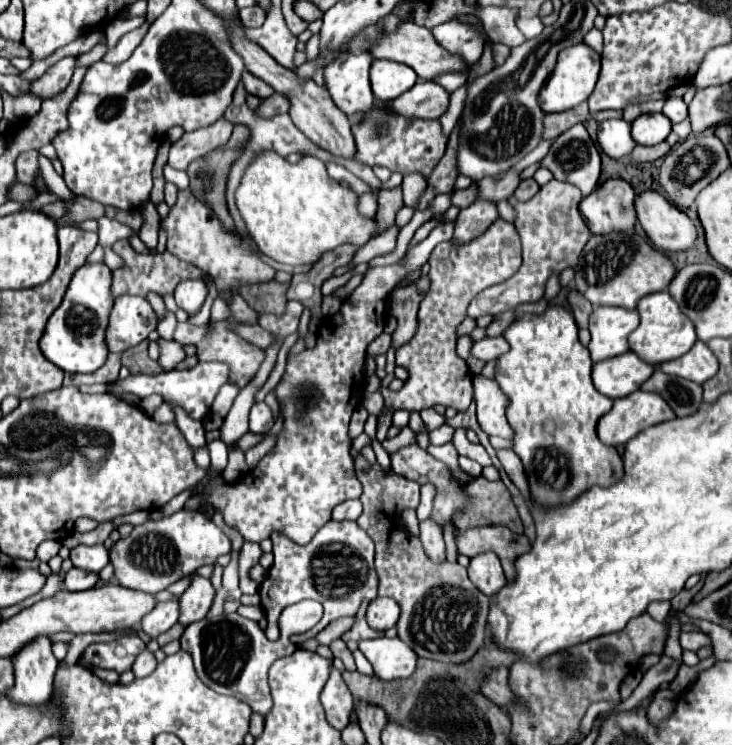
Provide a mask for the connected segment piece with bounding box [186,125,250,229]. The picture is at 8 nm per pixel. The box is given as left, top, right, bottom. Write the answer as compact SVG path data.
M236 125L234 133L232 133L232 137L230 137L230 141L226 145L220 145L216 151L208 153L206 157L200 157L200 159L192 161L188 165L188 169L186 169L186 173L190 177L190 189L192 189L192 193L200 201L204 201L206 205L210 205L214 209L214 213L220 217L220 221L228 229L234 227L234 221L232 221L232 215L230 215L228 205L226 205L226 181L228 181L228 173L230 173L232 163L236 161L236 157L240 157L240 153L242 153L244 145L248 143L248 139L250 139L250 129L246 125Z

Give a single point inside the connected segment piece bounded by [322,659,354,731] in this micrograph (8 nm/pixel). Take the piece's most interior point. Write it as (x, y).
(337, 701)

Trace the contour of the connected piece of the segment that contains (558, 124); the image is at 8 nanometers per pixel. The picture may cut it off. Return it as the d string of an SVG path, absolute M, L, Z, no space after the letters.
M580 103L574 109L562 111L562 113L550 113L544 115L544 139L556 139L558 135L562 135L566 129L570 129L576 123L584 123L588 119L588 103Z

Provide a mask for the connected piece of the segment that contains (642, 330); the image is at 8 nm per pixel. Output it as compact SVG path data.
M660 291L660 293L650 293L642 297L638 301L638 313L640 313L640 325L630 333L628 345L630 345L630 351L634 351L642 361L650 365L660 365L664 361L682 357L696 343L696 331L692 321L684 317L684 313L680 313L670 293Z

